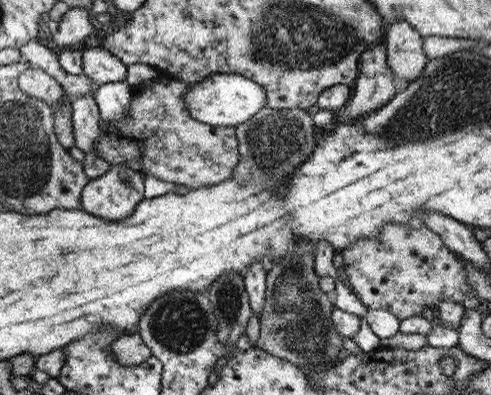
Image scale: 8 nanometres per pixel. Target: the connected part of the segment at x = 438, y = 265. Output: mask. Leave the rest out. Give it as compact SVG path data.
M419 217L411 218L409 224L388 222L377 237L354 243L338 259L343 262L342 277L364 306L368 309L390 311L401 321L422 315L425 307L438 306L439 300L454 300L461 304L464 295L475 296L469 288L470 284L466 282L466 270L458 255L444 244L438 234L429 230Z

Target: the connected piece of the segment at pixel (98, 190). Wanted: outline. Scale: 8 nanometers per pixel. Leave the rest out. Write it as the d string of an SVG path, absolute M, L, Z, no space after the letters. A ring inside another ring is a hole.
M118 164L103 176L89 179L81 193L80 208L104 220L122 220L132 216L142 200L145 200L143 175L126 164Z

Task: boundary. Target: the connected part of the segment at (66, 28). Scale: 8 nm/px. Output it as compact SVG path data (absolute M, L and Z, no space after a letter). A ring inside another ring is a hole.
M69 8L59 22L58 32L53 35L53 41L58 48L75 48L84 43L84 40L94 29L90 22L91 8Z

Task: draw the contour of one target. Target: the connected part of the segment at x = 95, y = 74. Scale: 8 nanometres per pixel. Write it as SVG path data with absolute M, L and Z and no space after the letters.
M85 47L81 51L83 73L94 82L108 84L128 78L128 66L119 57L104 48Z

